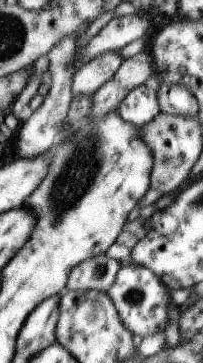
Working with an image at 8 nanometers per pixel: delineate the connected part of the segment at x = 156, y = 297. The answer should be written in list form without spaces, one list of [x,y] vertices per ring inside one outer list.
[[[132,262],[131,265],[120,268],[116,275],[115,282],[107,289],[109,299],[113,301],[121,323],[129,329],[131,335],[141,339],[156,334],[158,331],[165,331],[168,325],[169,307],[174,301],[162,281],[147,268],[138,266]]]

